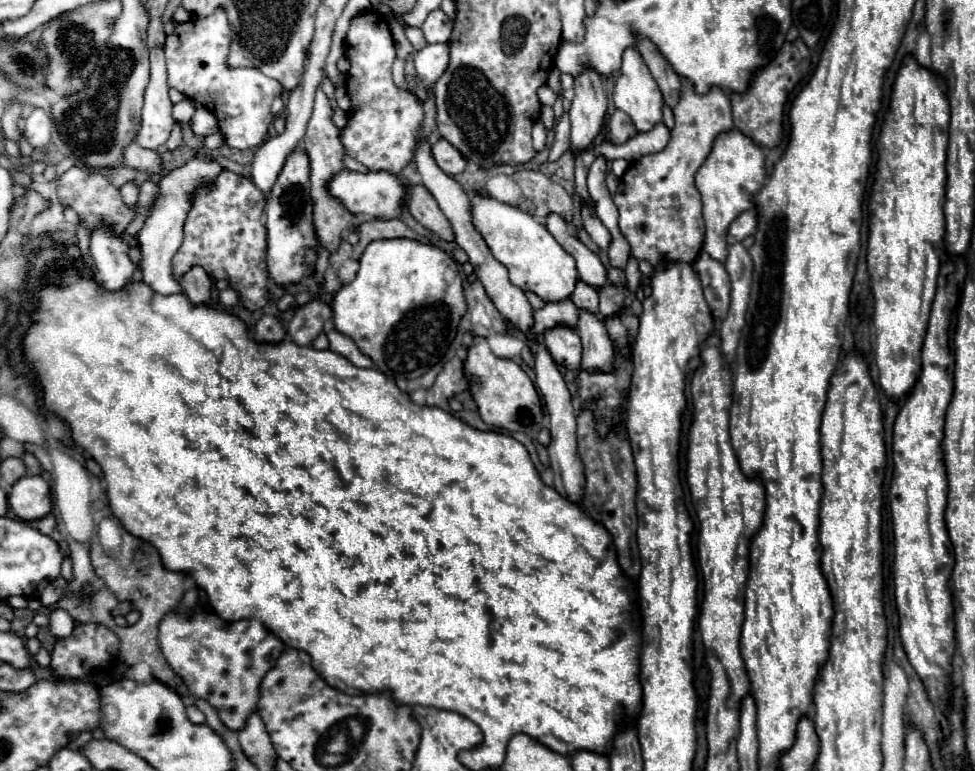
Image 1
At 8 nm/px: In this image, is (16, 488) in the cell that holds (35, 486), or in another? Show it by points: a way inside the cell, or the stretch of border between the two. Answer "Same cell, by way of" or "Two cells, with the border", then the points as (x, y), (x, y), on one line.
Same cell, by way of (25, 486)

